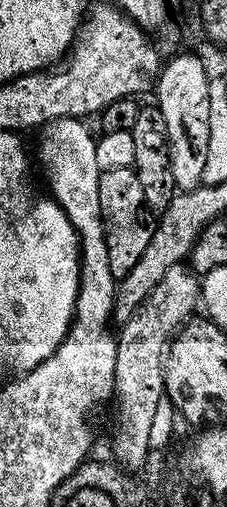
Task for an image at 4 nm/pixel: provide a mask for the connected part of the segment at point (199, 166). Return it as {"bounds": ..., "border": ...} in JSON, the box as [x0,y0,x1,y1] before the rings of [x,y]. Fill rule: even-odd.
{"bounds":[153,56,209,192],"border":[[[175,56],[164,63],[153,85],[154,103],[165,118],[169,166],[180,192],[191,192],[204,183],[205,158],[209,158],[209,71],[199,56]]]}

